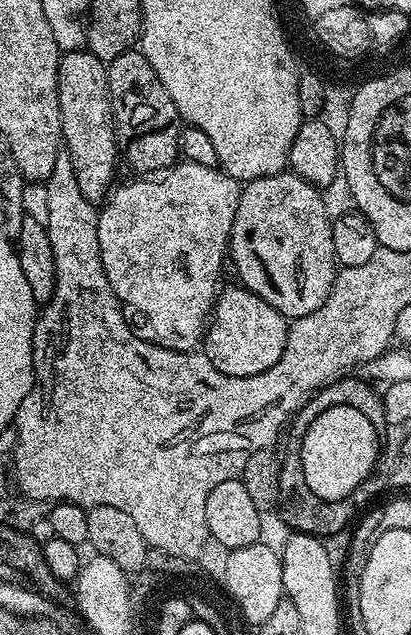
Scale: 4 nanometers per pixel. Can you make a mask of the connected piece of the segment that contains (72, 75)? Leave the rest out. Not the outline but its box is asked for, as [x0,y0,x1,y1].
[58,47,120,203]

